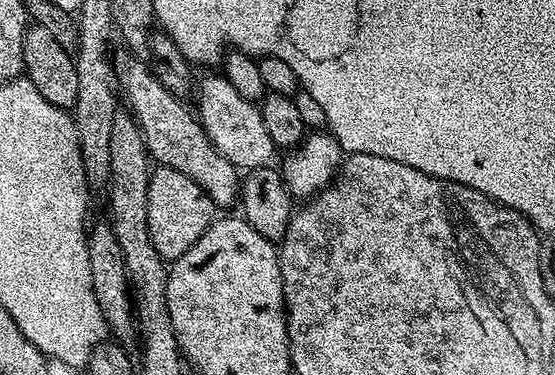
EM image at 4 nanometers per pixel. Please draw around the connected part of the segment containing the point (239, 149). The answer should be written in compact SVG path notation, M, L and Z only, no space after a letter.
M225 75L206 76L197 81L198 108L196 115L202 123L206 137L232 162L239 170L264 168L271 163L276 149L272 138L268 138L268 130L264 127L261 107L255 101L244 98L236 91L236 86L226 80Z

